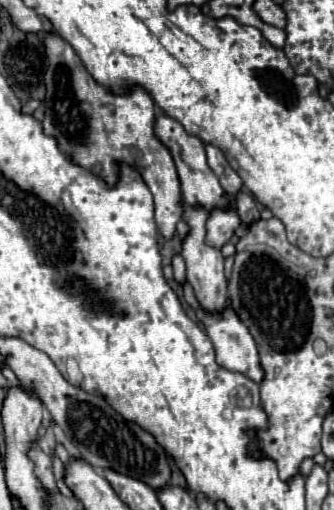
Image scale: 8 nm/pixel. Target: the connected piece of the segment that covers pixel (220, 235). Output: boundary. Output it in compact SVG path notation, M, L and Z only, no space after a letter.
M234 204L230 210L214 210L210 212L210 220L206 222L206 244L214 248L222 248L230 242L234 230L240 226L238 212L234 212Z

